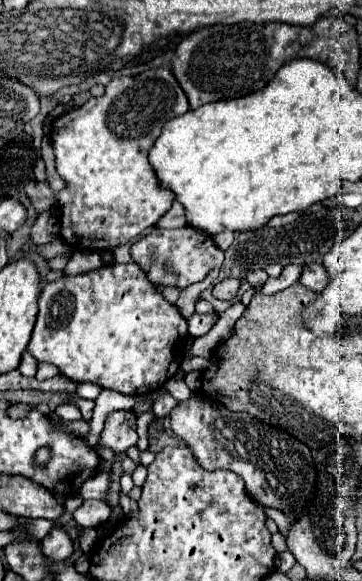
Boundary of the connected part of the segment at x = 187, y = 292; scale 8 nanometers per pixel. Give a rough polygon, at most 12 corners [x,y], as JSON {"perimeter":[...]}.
{"perimeter":[[218,270],[206,280],[182,290],[176,308],[184,318],[194,314],[200,292],[216,280]]}

